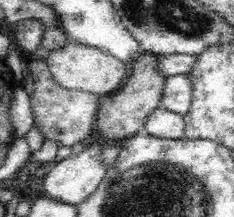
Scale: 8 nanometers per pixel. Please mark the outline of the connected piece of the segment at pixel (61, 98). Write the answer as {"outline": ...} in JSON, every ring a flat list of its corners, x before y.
{"outline":[[34,58,28,69,33,73,35,94,33,102,33,120,37,122,41,134,45,138,51,138,62,146,73,146,81,140,91,140,92,126,95,124,95,114,99,110,100,96,79,90,64,89,53,78,45,59]]}

